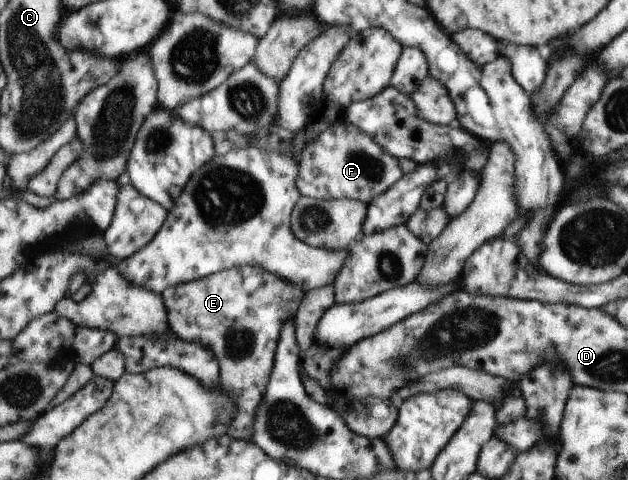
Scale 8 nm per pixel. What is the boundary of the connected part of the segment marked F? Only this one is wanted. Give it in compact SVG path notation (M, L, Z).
M342 119L311 139L297 160L300 196L314 199L351 199L368 205L374 196L384 193L403 176L396 158L383 151L369 135Z

